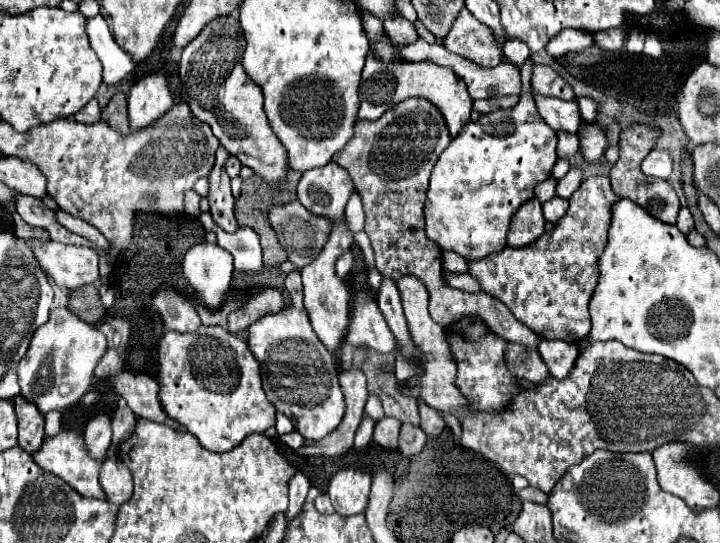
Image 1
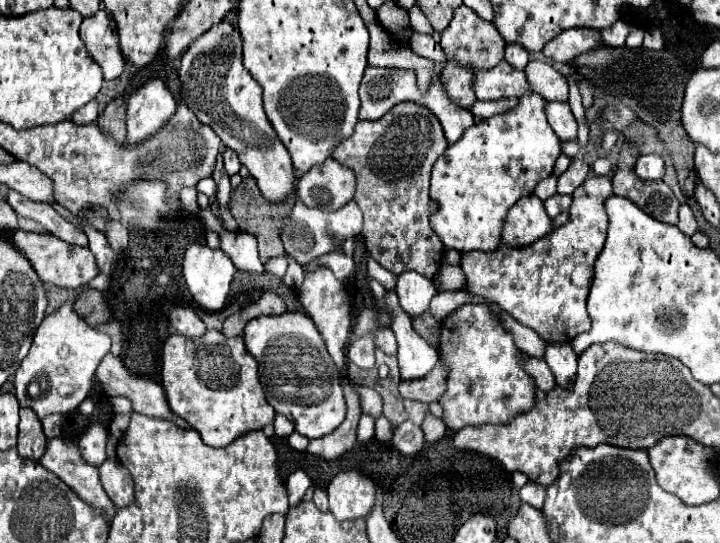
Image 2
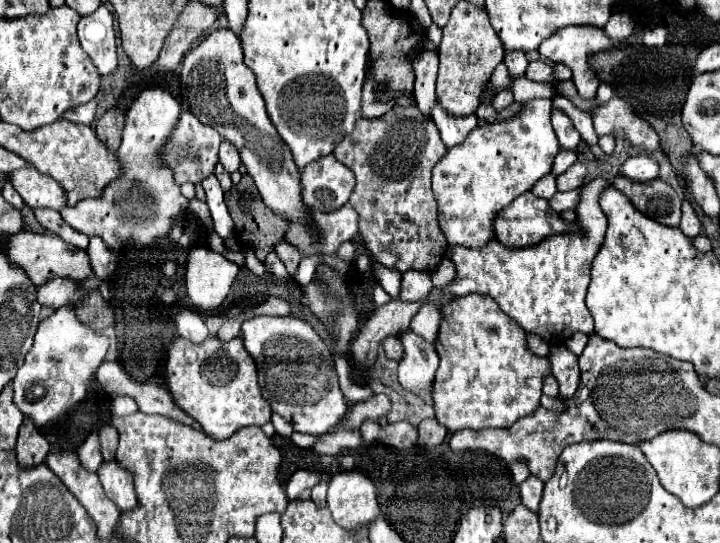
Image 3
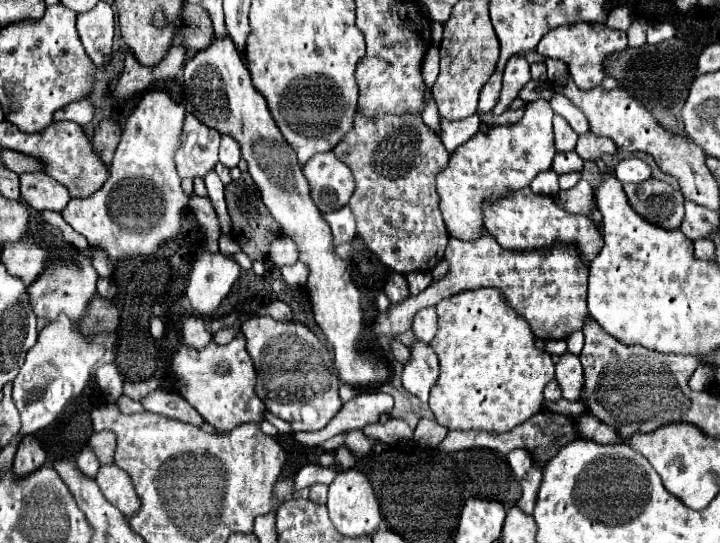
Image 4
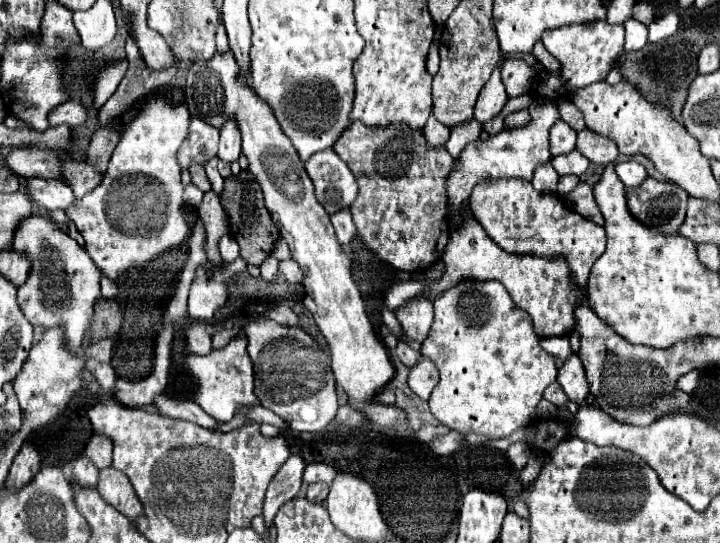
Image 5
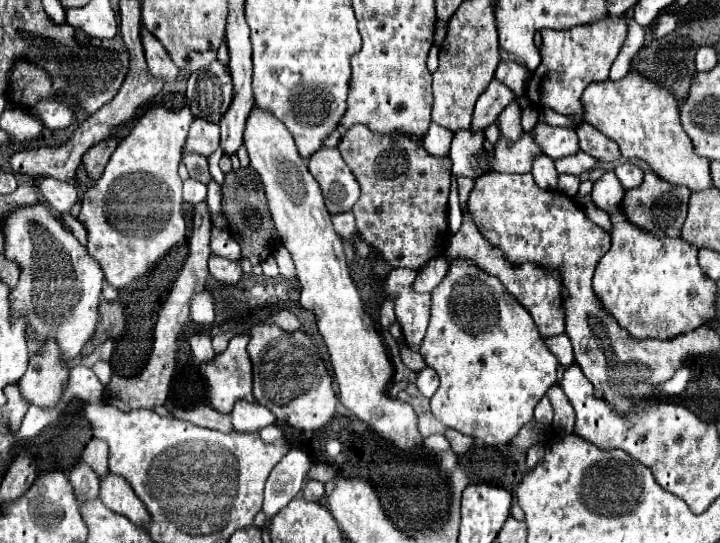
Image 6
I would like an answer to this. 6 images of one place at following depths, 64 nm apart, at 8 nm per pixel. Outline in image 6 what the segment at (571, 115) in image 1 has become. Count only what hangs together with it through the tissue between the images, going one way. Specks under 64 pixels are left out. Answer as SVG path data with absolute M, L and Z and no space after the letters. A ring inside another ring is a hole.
M538 122L530 134L536 140L536 144L540 146L540 150L554 160L580 152L578 136L570 128L558 128L558 126L550 126L546 122Z

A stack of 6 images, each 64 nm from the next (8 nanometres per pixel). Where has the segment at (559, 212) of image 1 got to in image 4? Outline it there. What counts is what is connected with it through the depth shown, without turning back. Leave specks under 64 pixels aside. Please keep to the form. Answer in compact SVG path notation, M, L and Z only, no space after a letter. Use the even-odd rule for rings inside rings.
M582 178L572 190L562 190L554 196L556 204L560 208L572 212L572 214L582 214L582 216L592 216L596 210L596 200L594 200L594 188Z

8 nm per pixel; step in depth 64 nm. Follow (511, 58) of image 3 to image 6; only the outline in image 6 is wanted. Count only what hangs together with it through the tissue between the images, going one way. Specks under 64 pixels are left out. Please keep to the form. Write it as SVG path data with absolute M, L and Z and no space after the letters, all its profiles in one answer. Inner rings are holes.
M512 60L500 62L498 68L496 68L496 74L494 74L496 80L500 80L502 84L506 84L506 86L508 86L514 94L518 94L518 96L522 96L522 94L526 92L528 76L530 76L528 68L524 68L524 66L518 64L518 62L512 62Z

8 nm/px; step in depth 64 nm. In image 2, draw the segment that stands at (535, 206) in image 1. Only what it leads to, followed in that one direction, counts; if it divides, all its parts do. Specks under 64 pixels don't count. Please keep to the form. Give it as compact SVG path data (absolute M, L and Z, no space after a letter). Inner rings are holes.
M534 194L520 198L506 214L502 226L502 242L508 246L528 246L554 230L552 218L544 210L544 202Z

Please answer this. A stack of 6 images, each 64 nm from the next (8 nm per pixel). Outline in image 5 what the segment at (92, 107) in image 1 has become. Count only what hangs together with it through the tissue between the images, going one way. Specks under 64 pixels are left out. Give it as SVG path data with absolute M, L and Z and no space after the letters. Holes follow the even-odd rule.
M64 102L64 104L58 104L48 114L50 126L62 126L62 124L80 126L80 124L86 122L86 118L88 118L88 110L80 102Z

